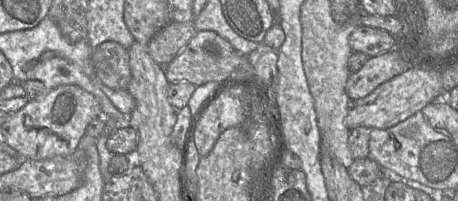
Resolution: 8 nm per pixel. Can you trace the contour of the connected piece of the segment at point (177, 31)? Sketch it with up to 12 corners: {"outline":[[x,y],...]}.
{"outline":[[171,22],[149,41],[148,53],[169,64],[196,34]]}

